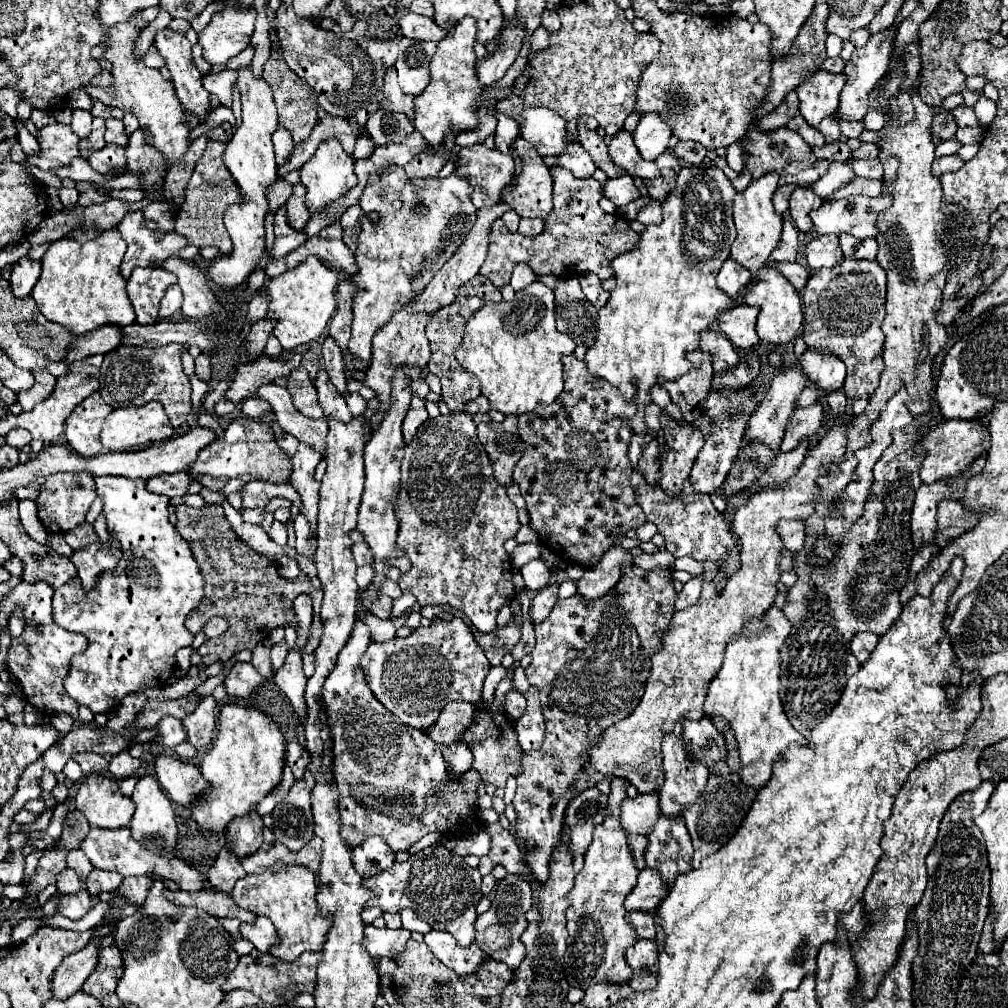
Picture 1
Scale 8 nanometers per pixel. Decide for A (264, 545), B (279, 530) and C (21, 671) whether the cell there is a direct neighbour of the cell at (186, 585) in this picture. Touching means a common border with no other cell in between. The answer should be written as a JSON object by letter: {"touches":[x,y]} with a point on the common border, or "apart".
{"A":"apart","B":"apart","C":{"touches":[71,658]}}

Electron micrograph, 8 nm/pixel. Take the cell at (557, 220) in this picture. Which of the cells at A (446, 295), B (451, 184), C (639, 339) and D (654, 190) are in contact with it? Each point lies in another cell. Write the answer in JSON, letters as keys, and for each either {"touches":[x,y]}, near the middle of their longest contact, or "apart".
{"A":{"touches":[488,244]},"B":"apart","C":{"touches":[623,253]},"D":"apart"}

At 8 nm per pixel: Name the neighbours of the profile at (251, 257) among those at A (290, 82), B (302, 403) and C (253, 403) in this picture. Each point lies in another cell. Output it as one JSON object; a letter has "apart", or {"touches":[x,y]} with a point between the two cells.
{"A":{"touches":[273,96]},"B":"apart","C":"apart"}

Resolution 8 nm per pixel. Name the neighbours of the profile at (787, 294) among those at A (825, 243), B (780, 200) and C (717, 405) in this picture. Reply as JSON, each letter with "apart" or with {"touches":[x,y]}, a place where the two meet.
{"A":"apart","B":"apart","C":"apart"}

